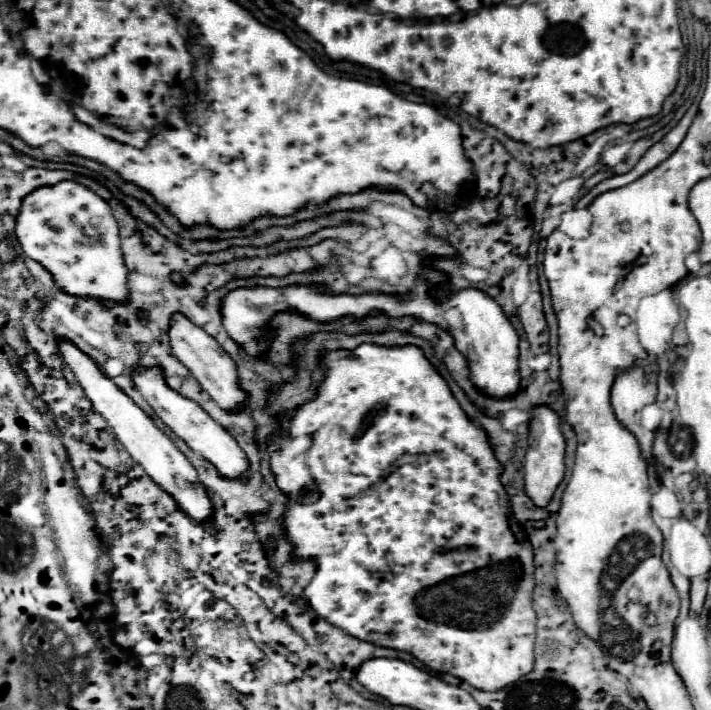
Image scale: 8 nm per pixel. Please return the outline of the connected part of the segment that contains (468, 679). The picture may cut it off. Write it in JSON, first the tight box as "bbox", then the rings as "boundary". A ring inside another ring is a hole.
{"bbox":[267,343,535,691],"boundary":[[[361,343],[353,351],[331,349],[321,355],[323,379],[315,389],[315,399],[297,405],[287,415],[275,415],[277,433],[267,439],[269,467],[275,475],[275,485],[289,499],[289,507],[283,513],[285,539],[293,547],[297,561],[315,561],[317,569],[313,581],[305,587],[303,595],[311,609],[329,621],[331,625],[343,629],[351,637],[369,641],[373,645],[391,647],[407,651],[417,657],[423,665],[437,673],[449,673],[475,689],[497,691],[503,689],[533,669],[533,641],[535,641],[535,611],[531,607],[531,595],[535,587],[533,569],[533,549],[527,543],[519,543],[511,523],[513,513],[509,505],[509,495],[501,485],[499,477],[503,465],[497,461],[489,435],[483,427],[467,417],[459,401],[453,397],[447,381],[437,371],[437,367],[423,355],[417,345],[373,345]],[[401,455],[415,455],[417,459],[405,465],[397,465]],[[469,613],[471,619],[457,619],[457,615]]]}

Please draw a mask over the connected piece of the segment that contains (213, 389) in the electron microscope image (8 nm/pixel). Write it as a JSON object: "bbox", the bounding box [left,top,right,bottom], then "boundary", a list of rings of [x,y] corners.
{"bbox":[169,313,245,411],"boundary":[[[173,313],[169,323],[169,343],[173,349],[173,355],[193,373],[193,377],[201,383],[201,387],[213,397],[213,401],[227,409],[227,411],[239,411],[245,405],[245,391],[237,385],[237,367],[233,359],[223,351],[223,347],[205,333],[203,327],[195,325],[191,319],[187,319],[183,313]]]}

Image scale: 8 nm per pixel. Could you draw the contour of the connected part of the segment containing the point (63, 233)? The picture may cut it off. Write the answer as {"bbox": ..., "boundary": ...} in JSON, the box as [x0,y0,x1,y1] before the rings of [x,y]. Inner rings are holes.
{"bbox":[15,181,127,301],"boundary":[[[61,181],[53,187],[41,187],[33,193],[29,193],[23,203],[17,217],[15,227],[17,239],[25,251],[27,257],[39,261],[49,273],[53,273],[53,279],[59,289],[65,293],[77,295],[77,297],[93,297],[97,301],[125,301],[127,291],[127,269],[123,263],[123,253],[119,245],[119,227],[111,213],[111,207],[107,201],[103,201],[95,191],[89,187],[75,183],[75,181]]]}

